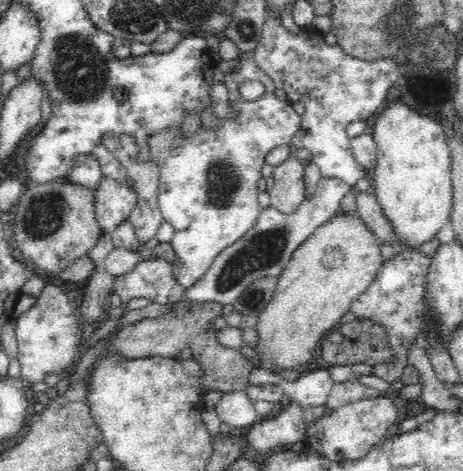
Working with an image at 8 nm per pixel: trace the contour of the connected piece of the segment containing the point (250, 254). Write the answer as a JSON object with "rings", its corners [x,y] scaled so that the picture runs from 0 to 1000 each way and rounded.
{"rings":[[[695,376],[683,403],[667,418],[659,418],[633,452],[613,454],[583,437],[566,444],[549,480],[505,518],[475,533],[454,569],[441,577],[441,586],[393,622],[391,637],[501,645],[555,590],[577,586],[600,590],[644,522],[687,480],[695,480],[700,471],[730,454],[734,429],[756,403],[758,395],[730,378]]]}

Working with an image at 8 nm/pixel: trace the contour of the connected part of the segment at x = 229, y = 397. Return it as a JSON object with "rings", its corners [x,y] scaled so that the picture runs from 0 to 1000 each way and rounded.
{"rings":[[[488,832],[467,858],[467,877],[477,898],[514,915],[531,904],[544,904],[564,890],[551,870],[551,856],[531,832]]]}

